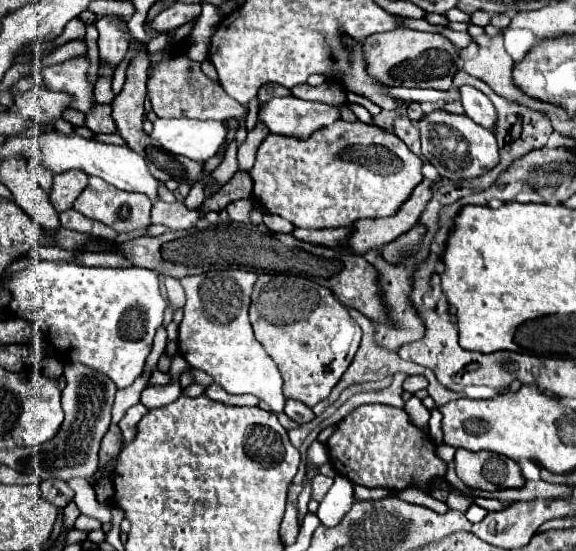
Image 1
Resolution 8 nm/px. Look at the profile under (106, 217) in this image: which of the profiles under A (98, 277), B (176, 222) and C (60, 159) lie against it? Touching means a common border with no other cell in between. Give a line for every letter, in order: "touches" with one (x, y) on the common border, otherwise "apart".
A: apart
B: touches (150, 214)
C: touches (121, 189)

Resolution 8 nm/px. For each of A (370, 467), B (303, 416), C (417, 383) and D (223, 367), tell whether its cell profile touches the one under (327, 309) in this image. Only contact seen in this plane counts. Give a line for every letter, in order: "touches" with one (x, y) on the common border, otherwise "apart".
A: apart
B: touches (300, 401)
C: apart
D: touches (261, 343)

